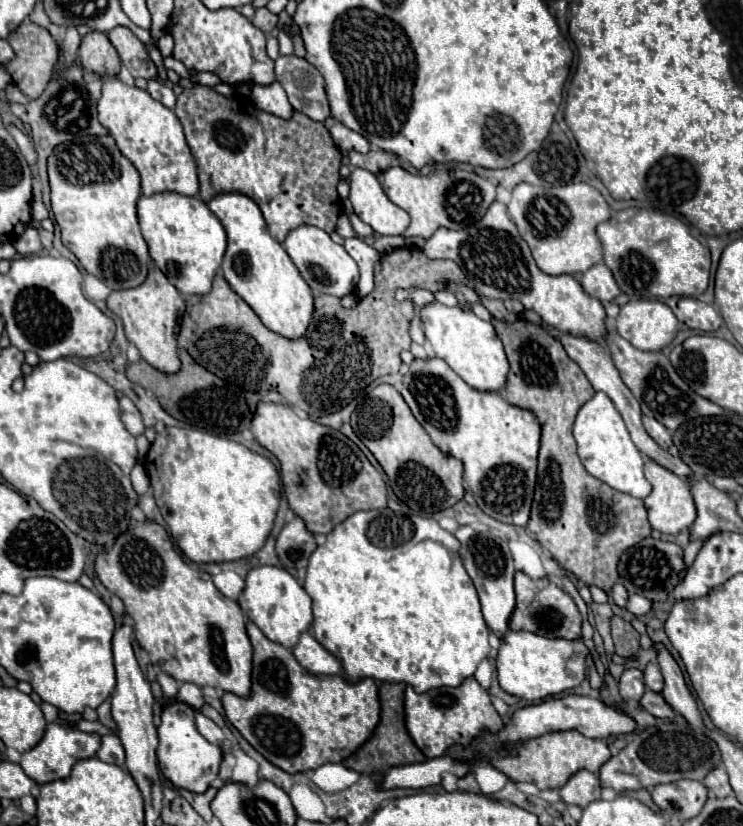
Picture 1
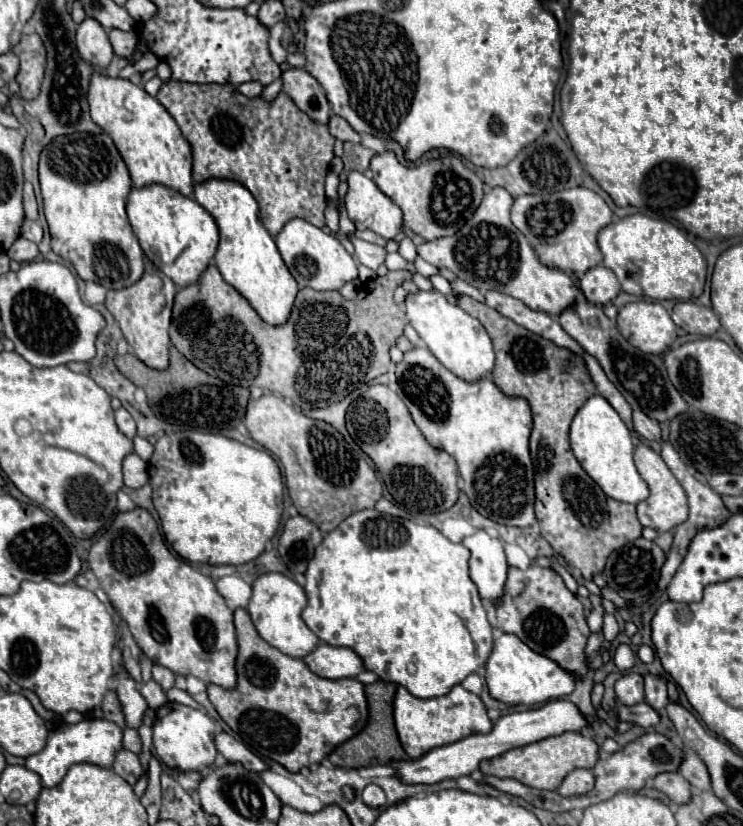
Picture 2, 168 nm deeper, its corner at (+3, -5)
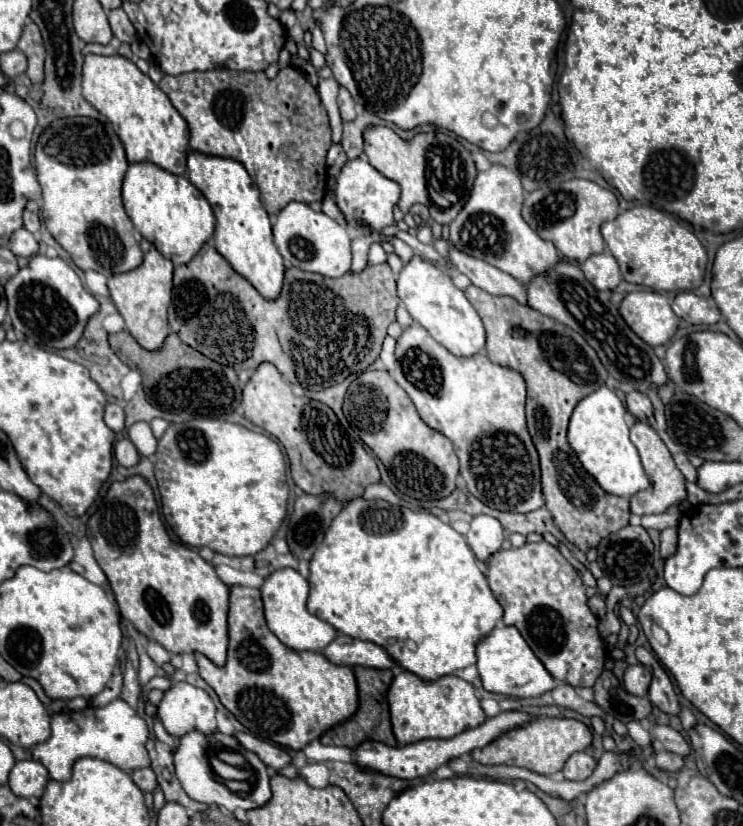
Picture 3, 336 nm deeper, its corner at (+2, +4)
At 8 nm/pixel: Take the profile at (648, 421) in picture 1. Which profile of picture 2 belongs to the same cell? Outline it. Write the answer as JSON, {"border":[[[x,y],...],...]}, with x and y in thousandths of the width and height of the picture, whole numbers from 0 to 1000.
{"border":[[[864,498],[853,500],[853,517],[859,522],[859,527],[869,534],[891,534],[891,522],[888,515],[883,510],[878,510],[872,502],[867,502]]]}

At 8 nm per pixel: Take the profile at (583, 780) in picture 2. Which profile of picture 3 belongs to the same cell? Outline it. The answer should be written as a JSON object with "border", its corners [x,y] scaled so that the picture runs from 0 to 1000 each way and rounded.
{"border":[[[774,910],[758,927],[758,937],[763,944],[787,944],[798,937],[803,920],[793,910]]]}

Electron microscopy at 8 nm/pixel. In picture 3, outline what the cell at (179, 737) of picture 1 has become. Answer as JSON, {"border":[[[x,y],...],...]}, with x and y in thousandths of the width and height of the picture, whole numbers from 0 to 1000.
{"border":[[[236,826],[219,838],[211,867],[233,893],[244,893],[257,884],[268,884],[273,889],[292,884],[289,852],[284,843],[254,826]]]}

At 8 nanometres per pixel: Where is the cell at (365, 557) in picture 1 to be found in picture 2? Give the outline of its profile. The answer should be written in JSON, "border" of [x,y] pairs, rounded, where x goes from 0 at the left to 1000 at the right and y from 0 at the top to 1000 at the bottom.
{"border":[[[506,616],[482,619],[471,626],[466,626],[428,660],[428,665],[425,665],[415,689],[412,689],[409,715],[415,723],[415,732],[406,740],[406,749],[433,778],[447,781],[447,783],[468,783],[476,791],[482,791],[490,808],[495,812],[503,812],[514,824],[536,827],[536,829],[546,832],[557,844],[565,844],[565,846],[600,841],[611,829],[622,827],[633,815],[641,815],[654,803],[654,798],[659,795],[659,788],[662,788],[662,759],[657,757],[654,740],[651,740],[649,728],[643,723],[643,713],[630,696],[630,677],[633,677],[633,667],[622,657],[608,657],[581,636],[563,636],[557,631],[546,631],[538,626],[509,621]]]}

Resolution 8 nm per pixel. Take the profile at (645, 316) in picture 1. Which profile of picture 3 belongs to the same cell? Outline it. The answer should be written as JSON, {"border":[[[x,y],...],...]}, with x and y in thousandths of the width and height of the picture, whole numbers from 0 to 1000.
{"border":[[[879,351],[847,354],[833,378],[847,397],[876,419],[898,416],[914,395],[914,385],[903,375],[900,361]]]}

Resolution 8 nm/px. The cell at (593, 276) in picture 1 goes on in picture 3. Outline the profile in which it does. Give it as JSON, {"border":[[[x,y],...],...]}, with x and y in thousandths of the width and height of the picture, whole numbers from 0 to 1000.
{"border":[[[820,305],[793,310],[782,320],[782,327],[790,334],[790,339],[795,339],[795,344],[806,351],[828,351],[830,344],[838,339],[833,320]]]}

